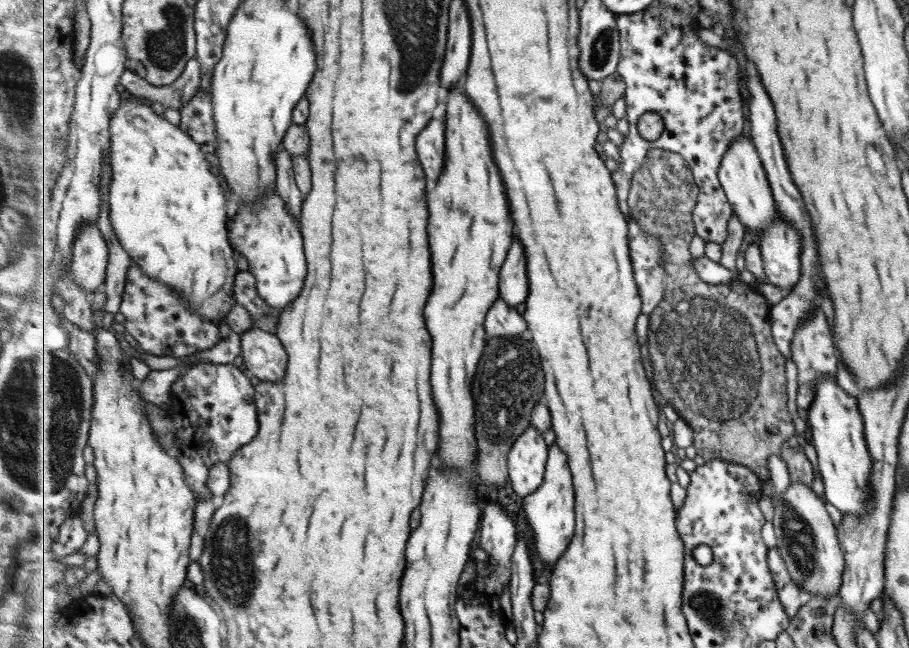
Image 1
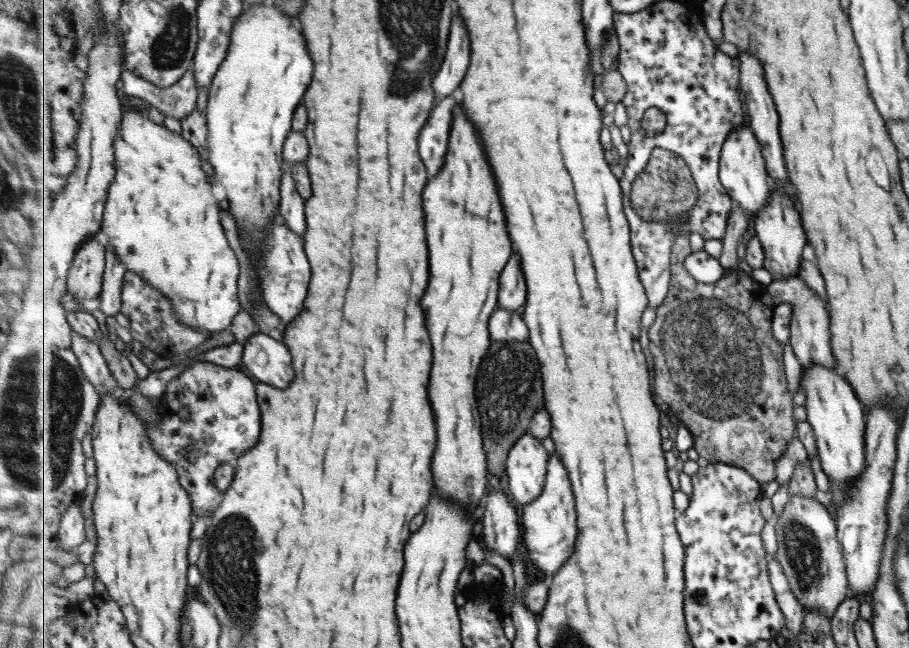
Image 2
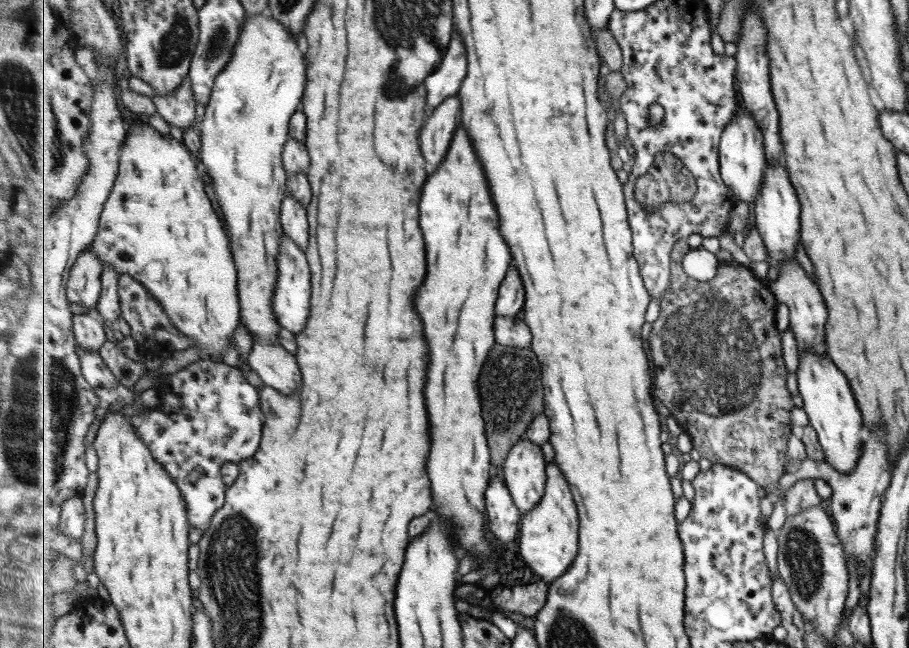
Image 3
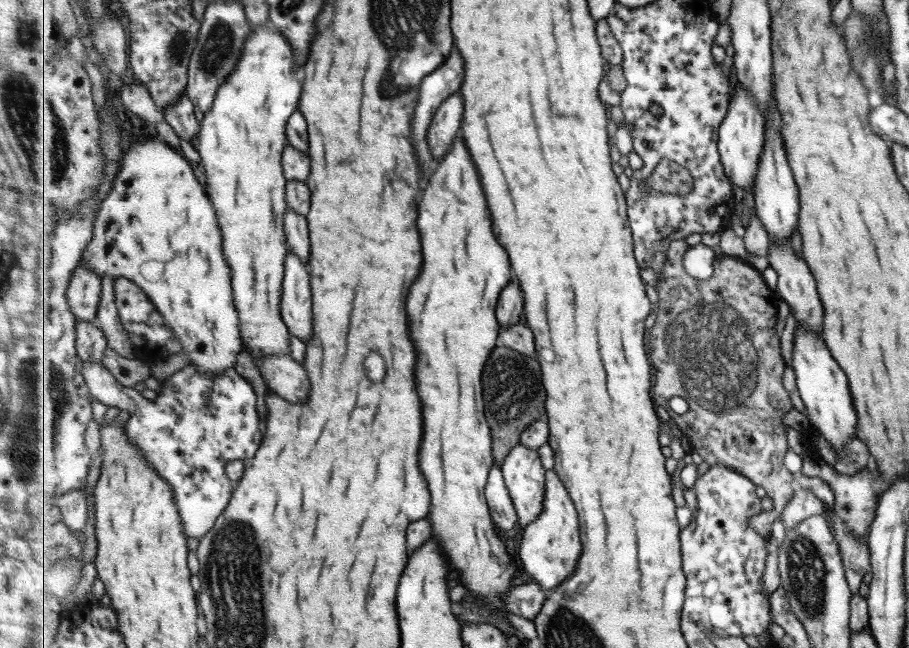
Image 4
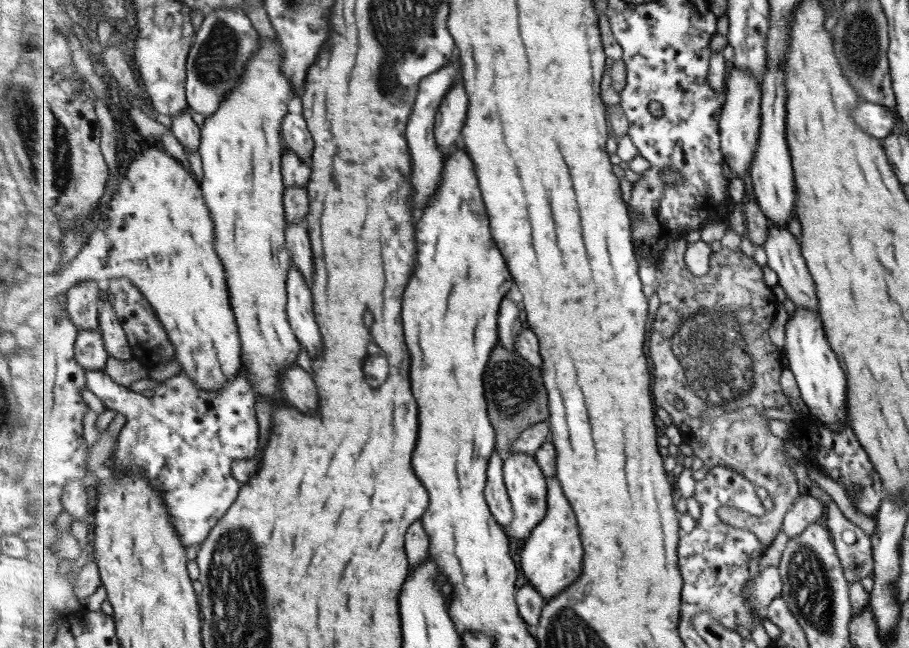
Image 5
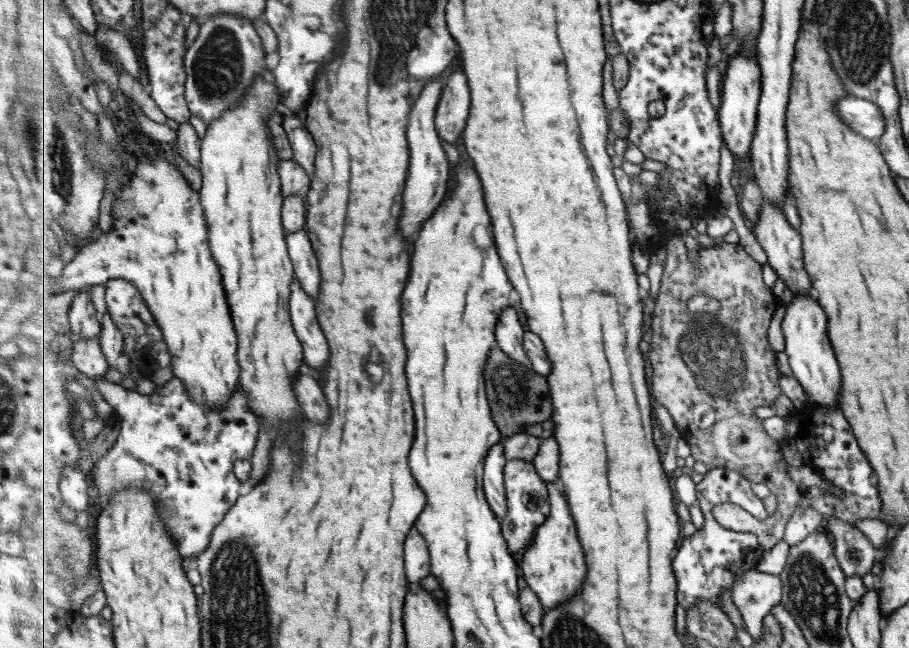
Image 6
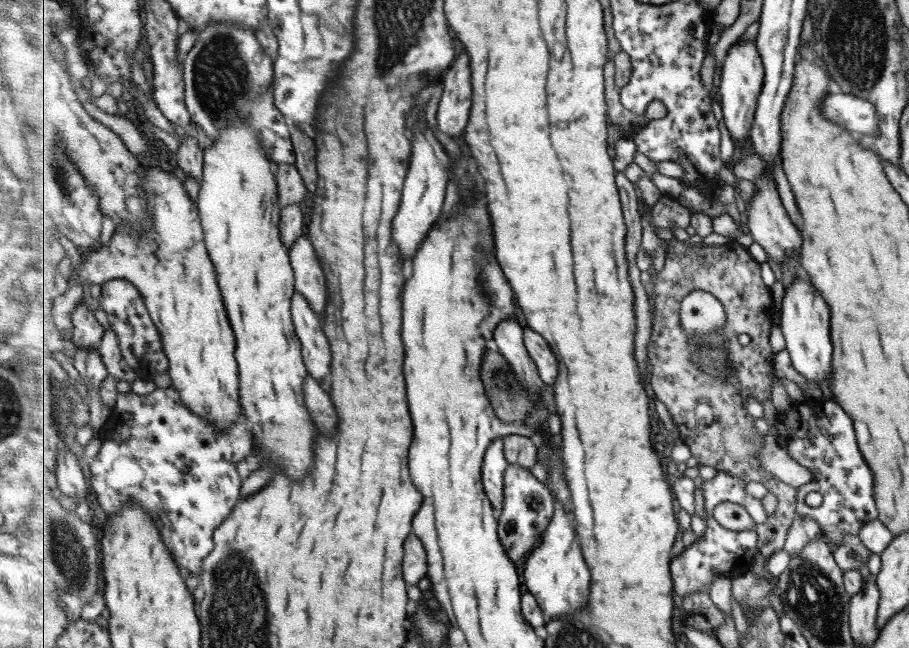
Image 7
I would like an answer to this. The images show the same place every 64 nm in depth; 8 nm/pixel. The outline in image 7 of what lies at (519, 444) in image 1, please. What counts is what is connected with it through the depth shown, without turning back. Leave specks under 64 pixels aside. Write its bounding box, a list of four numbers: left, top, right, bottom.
[498,464,556,562]

